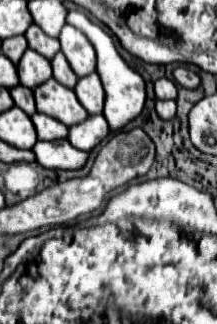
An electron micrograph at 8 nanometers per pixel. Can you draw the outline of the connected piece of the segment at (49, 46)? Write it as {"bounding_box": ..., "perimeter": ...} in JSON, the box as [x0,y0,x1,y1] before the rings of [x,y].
{"bounding_box":[25,23,59,59],"perimeter":[[[35,23],[25,31],[25,37],[29,41],[29,47],[35,49],[37,53],[41,53],[47,59],[51,59],[51,55],[55,55],[59,51],[59,39],[53,39],[53,37],[45,35],[41,31],[41,27],[35,25]]]}

